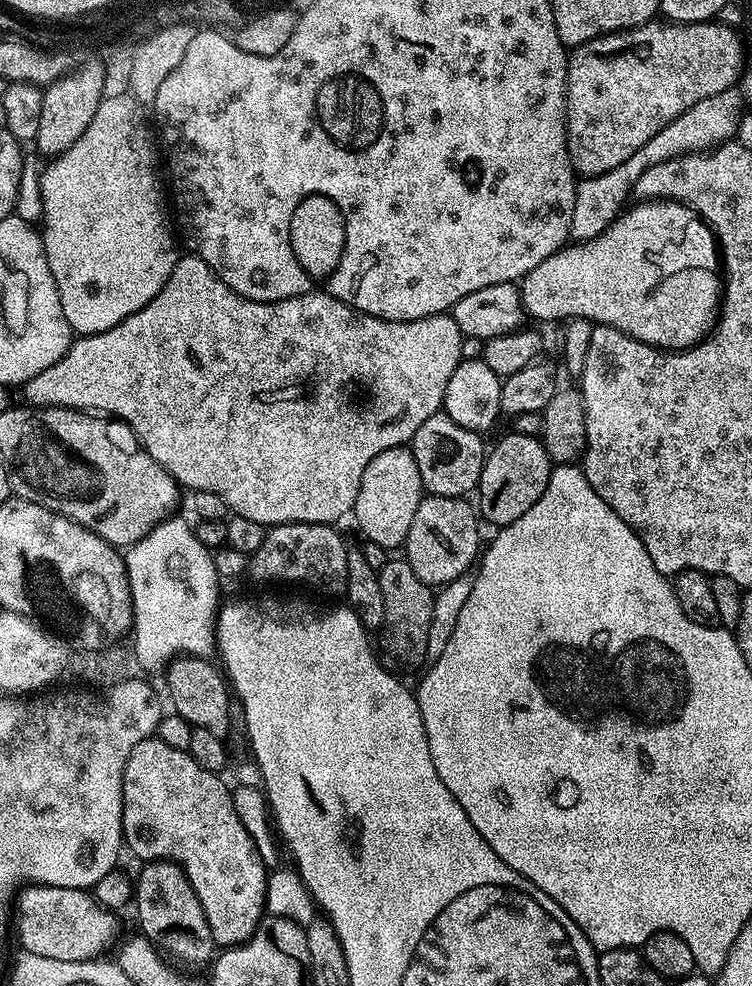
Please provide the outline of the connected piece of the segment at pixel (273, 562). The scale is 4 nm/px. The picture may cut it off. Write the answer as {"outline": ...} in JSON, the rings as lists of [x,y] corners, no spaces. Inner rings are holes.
{"outline":[[[274,524],[248,561],[247,575],[272,584],[305,584],[324,596],[339,597],[346,586],[349,545],[331,524]]]}

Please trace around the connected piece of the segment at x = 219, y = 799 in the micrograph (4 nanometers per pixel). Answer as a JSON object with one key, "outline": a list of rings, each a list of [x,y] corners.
{"outline":[[[158,738],[142,739],[130,750],[130,758],[126,758],[122,778],[124,809],[120,821],[124,827],[123,843],[140,862],[171,860],[183,868],[194,894],[198,894],[198,902],[202,902],[206,922],[210,922],[213,945],[225,949],[245,944],[264,919],[264,891],[269,873],[234,810],[229,785],[224,785],[220,779],[217,773],[202,770],[187,752],[174,750],[174,746],[166,746],[166,742]]]}

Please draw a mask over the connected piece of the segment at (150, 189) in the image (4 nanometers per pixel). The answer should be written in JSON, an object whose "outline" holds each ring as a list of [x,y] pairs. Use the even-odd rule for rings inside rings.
{"outline":[[[105,96],[98,106],[98,114],[94,114],[94,119],[90,122],[90,126],[86,126],[86,132],[82,134],[82,138],[78,138],[78,142],[74,142],[74,146],[70,146],[62,155],[51,157],[47,161],[48,164],[44,168],[44,173],[40,176],[40,212],[44,215],[44,228],[42,227],[42,239],[44,242],[44,254],[46,262],[50,266],[50,274],[54,276],[54,286],[58,290],[58,298],[62,304],[62,314],[66,314],[66,322],[70,322],[73,333],[80,336],[89,336],[90,334],[98,334],[102,330],[110,330],[110,326],[118,326],[118,322],[122,322],[126,318],[130,318],[130,314],[134,314],[138,310],[142,310],[154,298],[154,294],[158,294],[158,290],[162,290],[162,286],[166,282],[166,278],[170,278],[170,274],[174,270],[178,259],[178,251],[176,252],[176,244],[178,248],[178,240],[174,235],[174,224],[170,219],[170,204],[166,199],[166,184],[160,181],[160,172],[162,176],[162,164],[156,161],[156,148],[154,145],[154,138],[150,134],[145,133],[144,123],[141,123],[141,115],[139,108],[136,108],[136,100],[132,97],[124,96]]]}

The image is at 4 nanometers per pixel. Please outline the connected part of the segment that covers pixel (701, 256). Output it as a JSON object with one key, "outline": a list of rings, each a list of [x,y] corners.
{"outline":[[[646,200],[633,203],[625,207],[616,217],[612,224],[606,226],[604,232],[598,234],[592,240],[584,243],[572,242],[560,249],[560,251],[550,254],[546,262],[538,262],[530,274],[526,274],[523,280],[519,281],[520,301],[525,313],[536,320],[560,320],[567,322],[574,318],[586,318],[592,321],[593,325],[605,324],[614,330],[622,330],[630,338],[638,342],[646,342],[650,346],[661,350],[683,350],[693,348],[695,344],[705,340],[712,335],[713,328],[716,327],[720,318],[720,306],[722,303],[722,261],[720,259],[720,249],[716,243],[716,235],[709,228],[693,208],[688,208],[684,204],[679,204],[677,200]]]}

